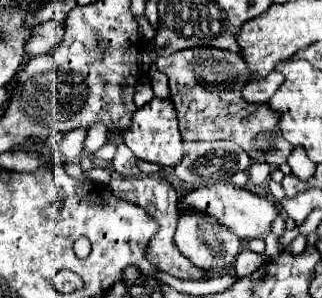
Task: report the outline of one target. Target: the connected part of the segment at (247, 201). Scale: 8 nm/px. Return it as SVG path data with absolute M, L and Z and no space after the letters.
M228 183L208 185L208 187L200 187L200 189L188 193L178 205L178 213L184 215L184 211L204 211L204 215L214 217L218 223L226 225L226 229L232 231L234 235L238 235L240 239L264 237L270 231L274 217L278 215L278 209L272 201L268 201L256 193L250 193L242 187L228 185Z

